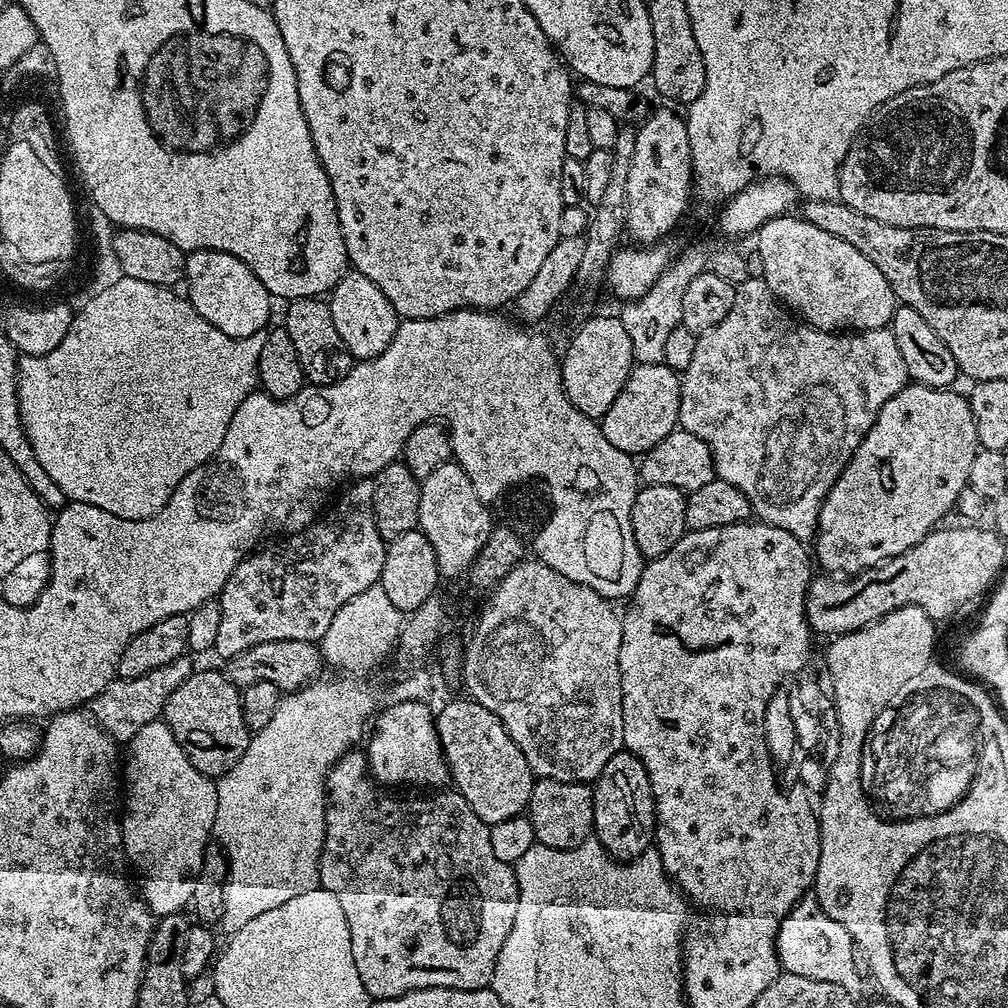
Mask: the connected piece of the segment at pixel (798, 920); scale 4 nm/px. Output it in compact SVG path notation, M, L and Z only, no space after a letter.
M805 898L792 907L780 924L776 939L776 953L780 955L780 967L790 974L814 978L823 982L834 982L848 990L852 996L860 994L860 968L856 965L858 949L842 922L834 922L830 914L822 910L815 898Z

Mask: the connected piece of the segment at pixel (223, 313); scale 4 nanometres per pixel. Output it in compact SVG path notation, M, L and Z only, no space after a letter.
M222 250L189 252L184 258L184 280L188 284L186 298L194 310L198 310L198 314L202 314L210 326L218 326L222 334L230 334L230 338L241 340L250 338L250 334L264 332L269 327L274 298L266 286L258 282L258 274L254 274L254 270L250 270L242 258Z

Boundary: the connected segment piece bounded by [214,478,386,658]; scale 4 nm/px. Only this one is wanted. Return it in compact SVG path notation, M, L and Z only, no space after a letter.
M360 478L348 486L340 501L325 516L323 513L307 534L292 534L289 540L253 551L226 578L226 586L218 597L222 623L215 655L231 658L262 642L319 642L326 630L330 630L334 614L354 594L362 594L362 590L380 583L382 562L386 562L386 541L378 534L374 522L374 483Z

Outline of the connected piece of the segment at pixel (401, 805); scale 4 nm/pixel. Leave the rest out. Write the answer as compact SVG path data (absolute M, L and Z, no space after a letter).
M349 750L336 759L336 763L324 779L325 792L325 830L324 844L321 846L319 887L332 891L338 898L343 913L346 914L346 926L350 926L350 942L354 962L358 966L358 978L366 986L373 1001L389 1000L414 990L423 988L453 988L454 990L478 990L489 987L494 978L494 966L498 954L502 951L502 942L514 926L514 914L518 914L518 882L513 865L502 862L494 855L490 847L490 827L470 810L470 802L462 798L455 790L436 790L424 794L421 800L399 800L396 796L387 796L385 789L370 778L368 757L363 751Z

